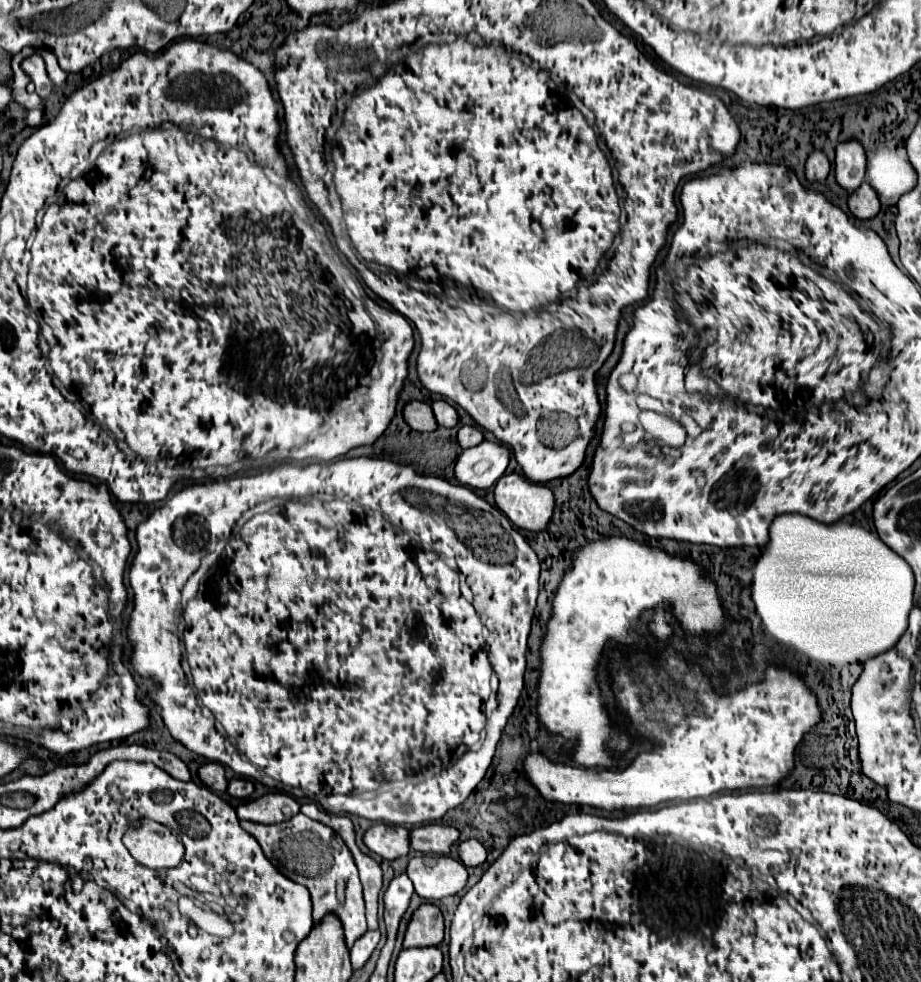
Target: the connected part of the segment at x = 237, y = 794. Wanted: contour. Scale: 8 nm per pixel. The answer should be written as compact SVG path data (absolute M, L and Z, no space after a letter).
M232 778L226 792L232 798L240 798L242 800L242 798L248 798L254 792L254 784L250 780L244 780L244 778Z

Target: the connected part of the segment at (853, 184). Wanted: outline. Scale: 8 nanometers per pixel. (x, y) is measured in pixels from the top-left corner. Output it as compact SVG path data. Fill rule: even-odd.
M856 140L842 142L836 146L836 164L834 164L836 182L848 194L852 194L864 182L866 172L864 166L866 166L866 154Z

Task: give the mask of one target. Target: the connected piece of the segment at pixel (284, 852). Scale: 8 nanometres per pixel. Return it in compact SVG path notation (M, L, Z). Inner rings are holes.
M296 814L294 818L276 826L246 824L246 822L240 822L240 826L258 840L264 856L286 878L304 884L310 890L314 904L314 924L320 924L324 916L334 914L342 922L346 948L352 948L354 942L366 932L366 916L358 868L354 868L354 860L344 840L324 824L318 824L316 820L310 820L308 816L302 814Z

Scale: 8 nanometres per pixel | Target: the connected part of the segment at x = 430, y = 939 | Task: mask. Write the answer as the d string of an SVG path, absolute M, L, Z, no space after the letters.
M422 904L406 930L404 948L424 948L424 946L438 946L444 938L444 922L442 914L432 904Z

